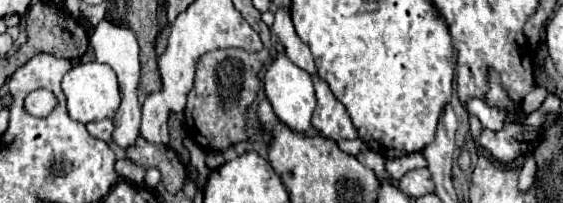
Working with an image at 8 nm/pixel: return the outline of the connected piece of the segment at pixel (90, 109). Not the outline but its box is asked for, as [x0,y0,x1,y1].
[61,62,119,124]

